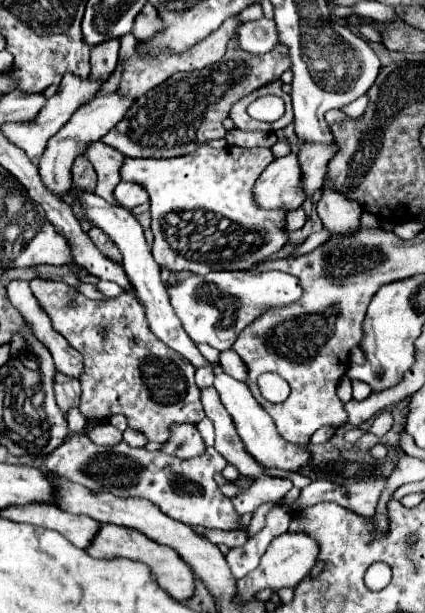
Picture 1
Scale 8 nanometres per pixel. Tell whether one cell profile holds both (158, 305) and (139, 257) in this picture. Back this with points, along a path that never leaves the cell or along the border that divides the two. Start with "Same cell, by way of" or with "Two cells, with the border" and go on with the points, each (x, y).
Same cell, by way of (156, 299)

